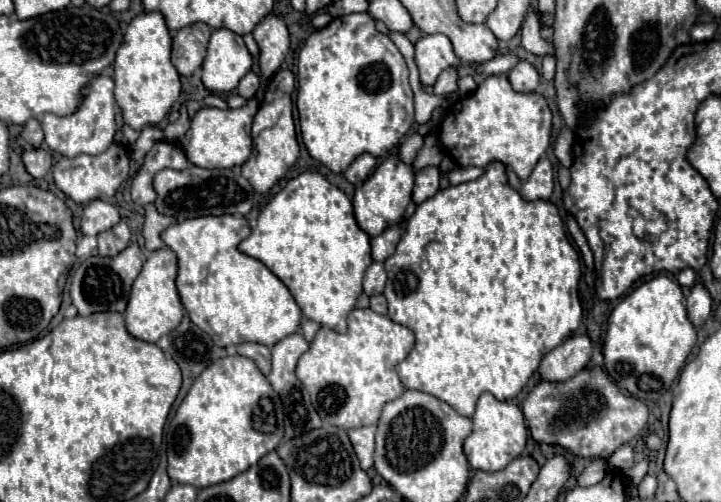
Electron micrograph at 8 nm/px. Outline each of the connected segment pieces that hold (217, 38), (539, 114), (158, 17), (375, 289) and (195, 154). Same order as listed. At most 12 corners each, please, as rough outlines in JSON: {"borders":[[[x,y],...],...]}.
{"borders":[[[230,29],[212,31],[204,87],[230,93],[252,55]],[[490,75],[446,109],[458,167],[500,161],[526,181],[546,153],[542,95]],[[162,13],[132,19],[116,53],[114,97],[136,131],[180,95]],[[372,263],[364,275],[364,293],[382,293],[386,285],[384,263]],[[256,99],[202,107],[180,139],[188,161],[240,167],[252,153]]]}

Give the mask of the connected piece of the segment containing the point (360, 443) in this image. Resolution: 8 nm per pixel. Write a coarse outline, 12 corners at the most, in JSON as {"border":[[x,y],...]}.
{"border":[[376,425],[350,429],[362,469],[372,467]]}

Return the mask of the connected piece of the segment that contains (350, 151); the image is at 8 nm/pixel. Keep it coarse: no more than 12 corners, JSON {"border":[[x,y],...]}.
{"border":[[368,13],[298,55],[312,159],[344,173],[414,123],[408,67]]}

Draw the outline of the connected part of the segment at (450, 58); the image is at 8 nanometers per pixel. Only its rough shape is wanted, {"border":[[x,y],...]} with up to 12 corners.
{"border":[[446,35],[416,41],[414,61],[422,85],[460,65]]}

